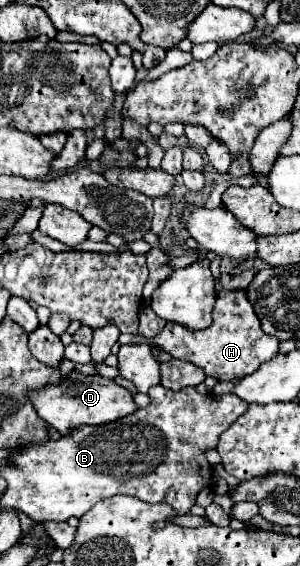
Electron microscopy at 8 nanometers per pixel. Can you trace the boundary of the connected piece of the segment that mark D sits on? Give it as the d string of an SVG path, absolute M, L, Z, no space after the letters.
M72 372L58 386L46 386L30 392L30 400L42 420L46 420L52 428L56 428L62 436L70 434L74 428L82 424L100 426L116 422L138 410L132 394L118 386L114 380L106 380L102 376L84 376L80 372Z

